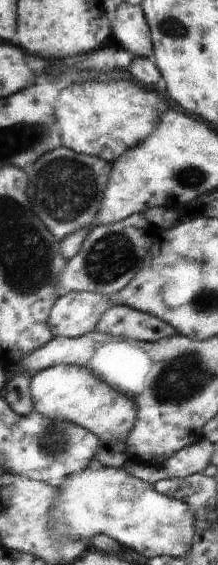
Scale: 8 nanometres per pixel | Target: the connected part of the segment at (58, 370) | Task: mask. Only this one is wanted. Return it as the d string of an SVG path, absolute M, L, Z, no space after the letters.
M54 364L33 374L30 379L33 410L46 418L62 418L98 435L106 442L126 444L130 430L137 424L137 407L132 398L120 394L94 372L76 365Z

